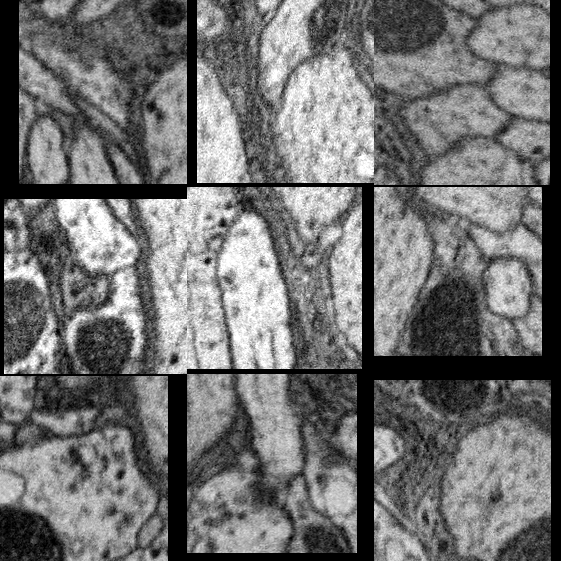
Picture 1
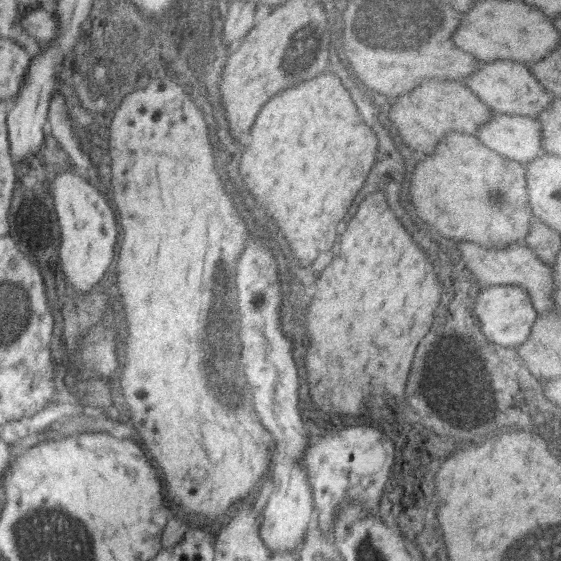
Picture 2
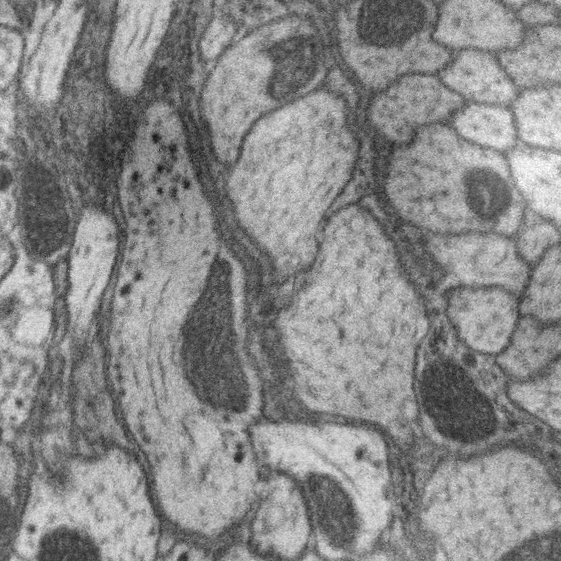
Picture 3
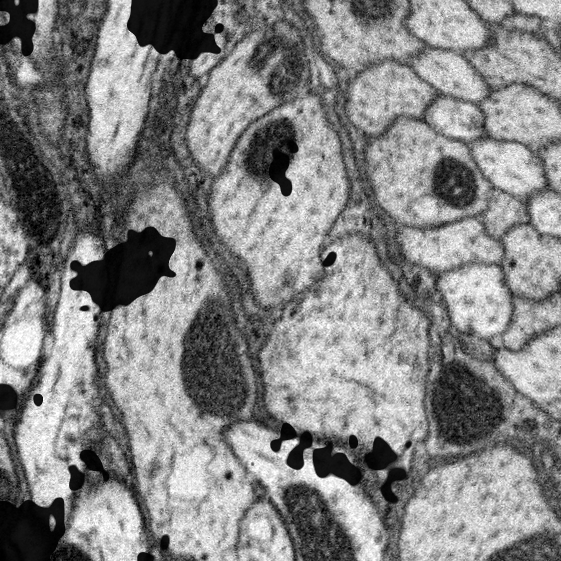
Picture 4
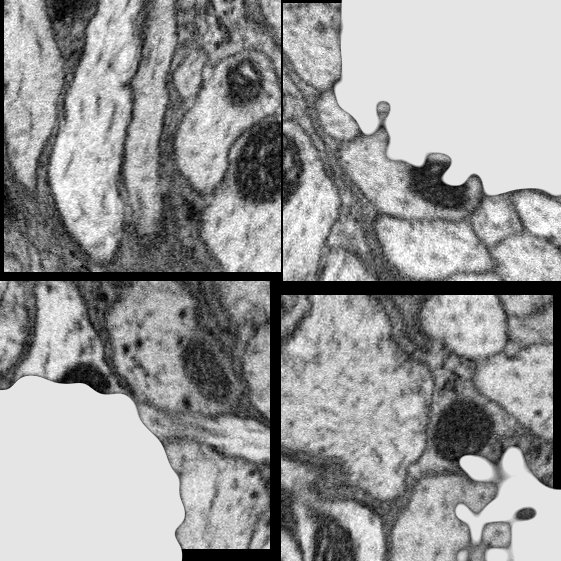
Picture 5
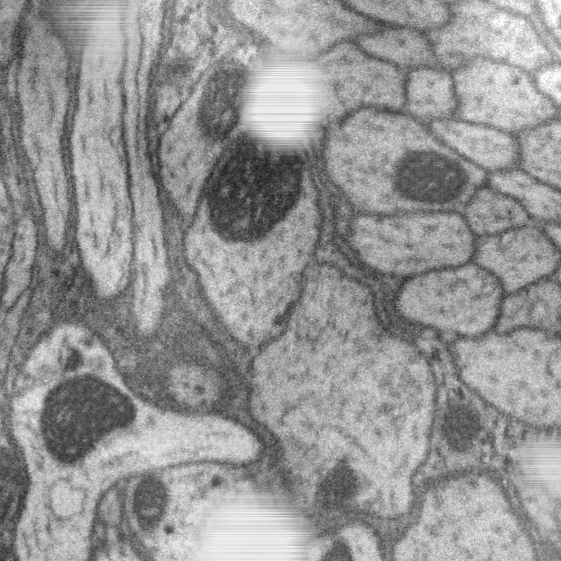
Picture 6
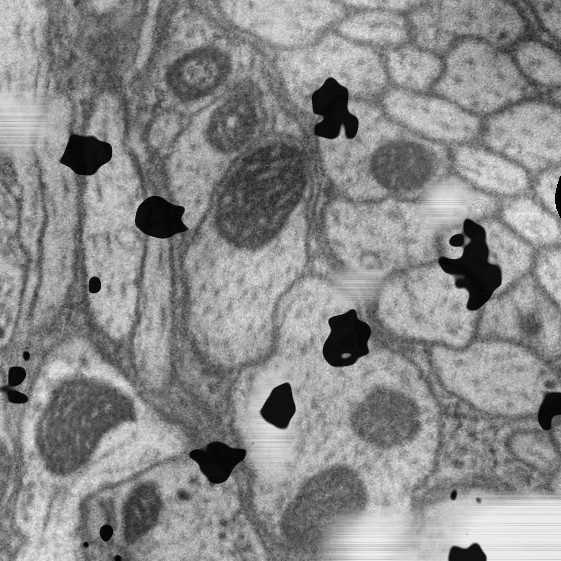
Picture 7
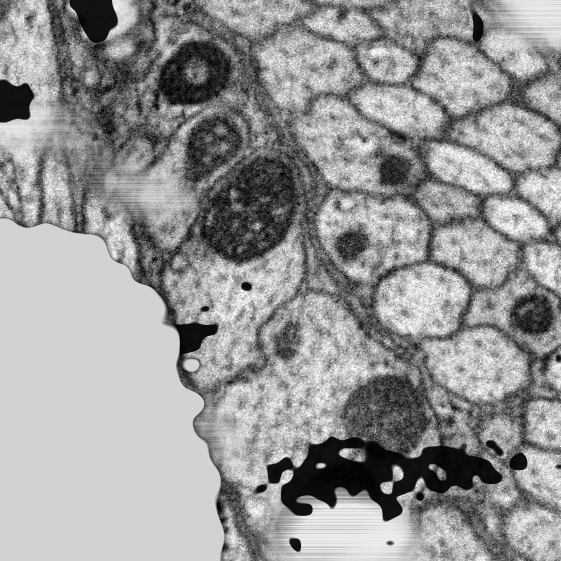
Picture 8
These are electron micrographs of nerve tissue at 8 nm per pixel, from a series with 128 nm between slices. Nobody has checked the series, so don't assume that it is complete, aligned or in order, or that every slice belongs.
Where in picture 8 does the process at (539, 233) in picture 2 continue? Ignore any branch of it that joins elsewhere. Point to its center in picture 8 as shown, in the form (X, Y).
(444, 204)

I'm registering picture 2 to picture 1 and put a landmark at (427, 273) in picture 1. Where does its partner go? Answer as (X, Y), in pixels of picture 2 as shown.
(445, 294)

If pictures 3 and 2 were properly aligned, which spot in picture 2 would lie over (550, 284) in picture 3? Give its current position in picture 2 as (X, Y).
(554, 277)

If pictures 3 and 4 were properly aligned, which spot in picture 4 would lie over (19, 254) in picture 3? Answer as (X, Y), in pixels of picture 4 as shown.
(16, 253)

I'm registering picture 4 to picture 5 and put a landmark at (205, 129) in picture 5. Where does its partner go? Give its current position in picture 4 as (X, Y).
(205, 127)

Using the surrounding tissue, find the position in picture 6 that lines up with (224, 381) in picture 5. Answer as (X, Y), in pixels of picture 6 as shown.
(242, 387)

